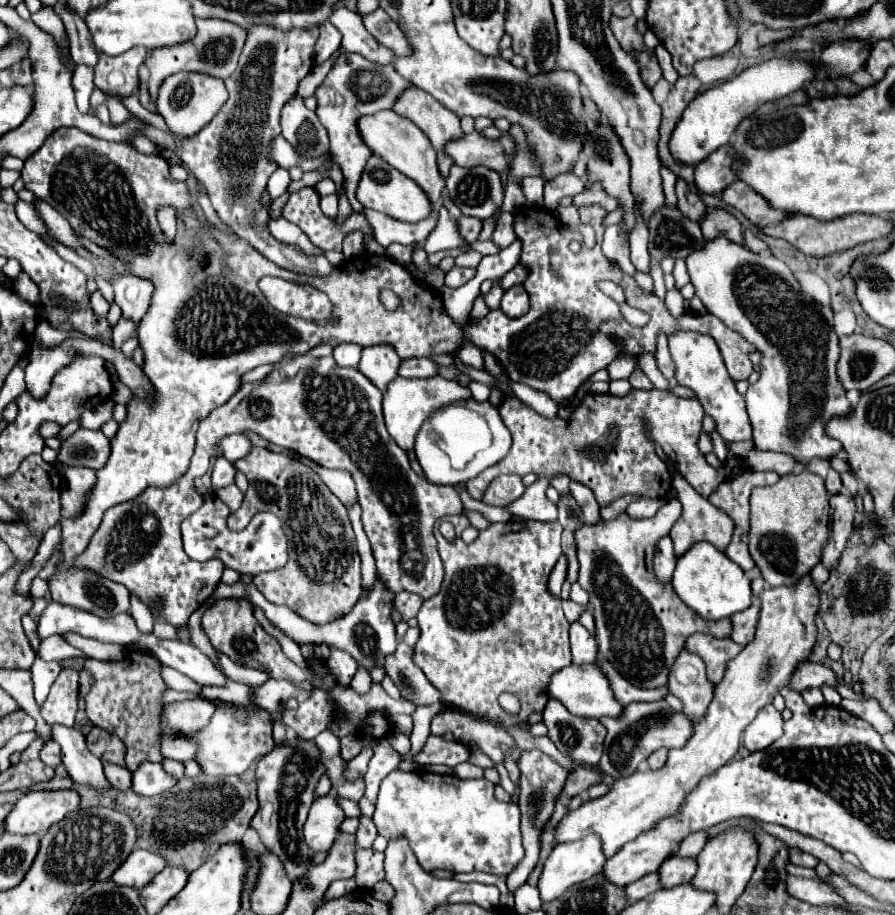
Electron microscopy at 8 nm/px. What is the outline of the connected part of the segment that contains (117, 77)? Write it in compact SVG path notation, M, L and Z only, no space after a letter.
M131 49L119 57L99 55L95 65L97 87L103 93L129 97L139 91L139 67L147 59L147 49Z

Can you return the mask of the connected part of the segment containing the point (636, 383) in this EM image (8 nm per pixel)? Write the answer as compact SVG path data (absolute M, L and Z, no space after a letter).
M638 367L635 368L631 376L629 377L629 382L633 389L653 389L654 386L645 375L645 373L639 369Z

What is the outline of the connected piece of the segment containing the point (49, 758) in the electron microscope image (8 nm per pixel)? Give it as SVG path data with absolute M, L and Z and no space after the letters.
M49 741L43 745L39 757L43 759L43 763L47 763L49 767L57 767L61 765L61 751L59 751L59 745L55 741Z

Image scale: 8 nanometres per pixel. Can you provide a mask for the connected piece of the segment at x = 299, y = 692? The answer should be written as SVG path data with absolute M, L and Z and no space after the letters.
M269 679L267 683L253 687L255 705L263 707L265 711L281 711L291 697L303 701L311 691L313 689L299 689L289 681L277 681L277 679Z

